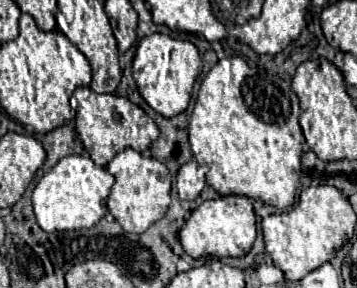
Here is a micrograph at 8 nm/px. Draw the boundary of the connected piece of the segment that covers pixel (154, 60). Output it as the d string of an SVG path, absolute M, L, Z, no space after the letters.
M154 33L154 35L140 39L136 47L134 65L132 65L134 81L144 101L162 117L172 119L188 107L190 93L200 71L202 71L202 59L200 59L198 49L190 41L172 39L168 35Z

